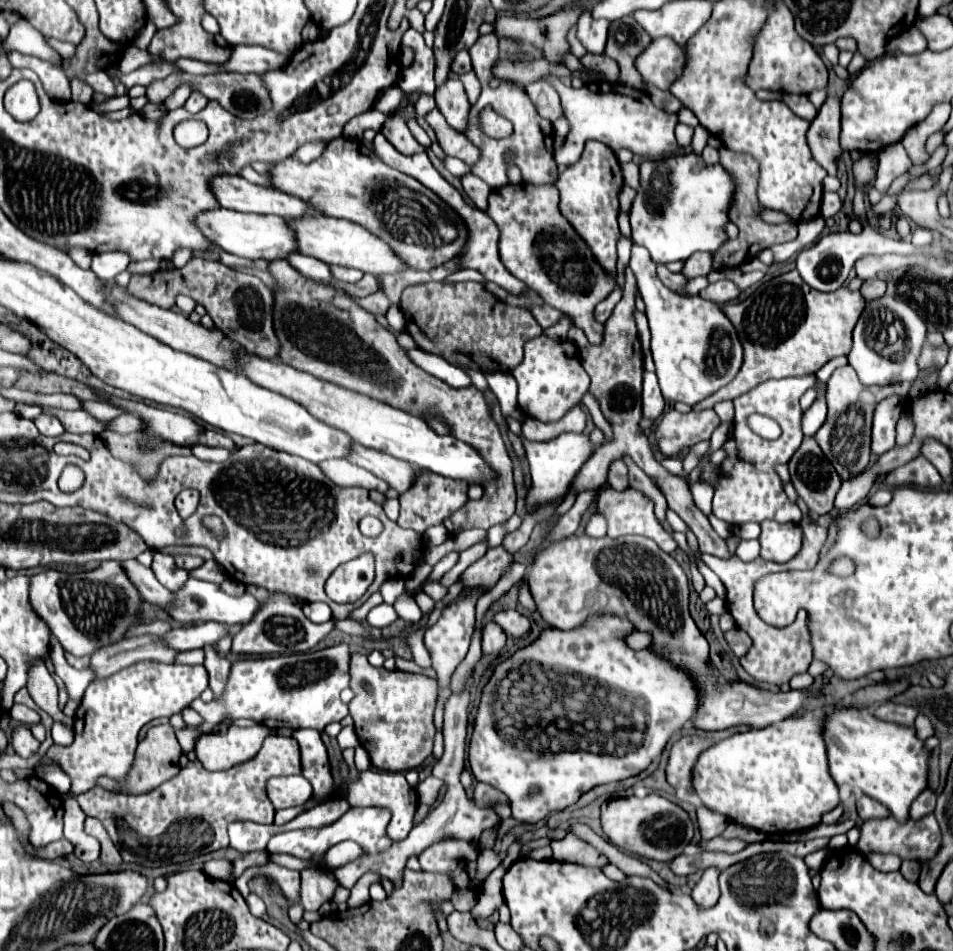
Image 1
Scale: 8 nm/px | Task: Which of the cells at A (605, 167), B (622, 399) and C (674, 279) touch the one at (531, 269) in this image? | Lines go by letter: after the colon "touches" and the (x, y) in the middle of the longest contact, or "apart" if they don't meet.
A: touches (580, 236)
B: touches (602, 338)
C: apart

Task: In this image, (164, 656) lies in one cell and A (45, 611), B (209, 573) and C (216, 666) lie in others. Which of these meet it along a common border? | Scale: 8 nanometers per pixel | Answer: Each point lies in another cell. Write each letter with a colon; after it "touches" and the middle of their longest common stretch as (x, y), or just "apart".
A: touches (104, 646)
B: apart
C: apart

